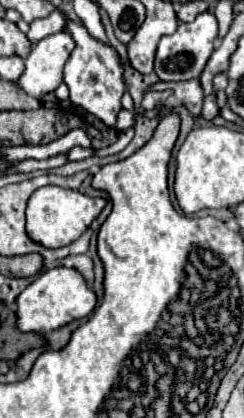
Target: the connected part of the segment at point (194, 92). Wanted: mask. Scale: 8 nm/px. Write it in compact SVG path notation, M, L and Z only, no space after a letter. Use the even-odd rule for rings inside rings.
M196 78L186 80L186 82L158 82L150 90L166 90L166 88L172 88L176 98L180 100L180 104L184 104L194 116L200 114L204 92L202 92L202 86Z

